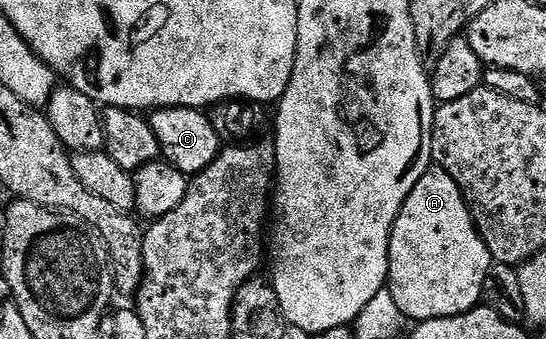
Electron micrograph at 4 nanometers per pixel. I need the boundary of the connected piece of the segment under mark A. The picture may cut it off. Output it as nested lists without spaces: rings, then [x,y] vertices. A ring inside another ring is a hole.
[[[431,166],[412,186],[390,231],[388,291],[407,321],[448,319],[479,307],[492,261],[478,233],[460,186],[447,172]]]

